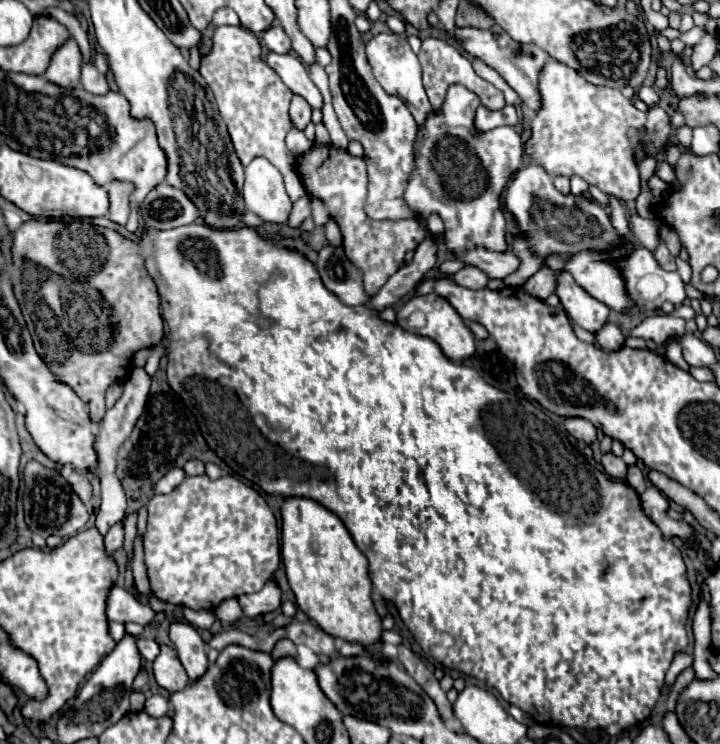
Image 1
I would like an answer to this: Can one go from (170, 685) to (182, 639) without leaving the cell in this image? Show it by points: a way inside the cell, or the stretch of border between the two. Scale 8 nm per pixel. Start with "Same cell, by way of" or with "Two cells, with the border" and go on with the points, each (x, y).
Two cells, with the border (170, 644), (173, 645), (173, 647), (177, 650), (180, 662), (182, 662), (184, 668), (186, 669), (186, 672), (188, 673), (189, 680)

